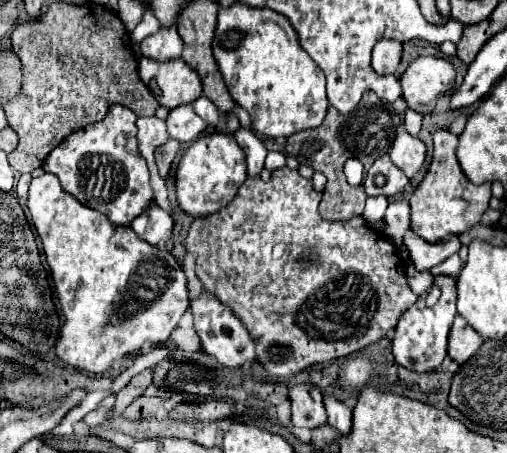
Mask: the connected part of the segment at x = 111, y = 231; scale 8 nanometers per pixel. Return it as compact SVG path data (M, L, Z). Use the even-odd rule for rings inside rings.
M52 173L32 179L28 209L32 223L40 233L58 301L64 311L64 325L56 343L56 355L64 363L76 367L78 371L104 373L110 371L114 361L142 351L144 345L162 345L168 341L170 333L190 307L188 279L180 261L174 259L172 253L144 243L132 227L112 225L98 211L84 207L78 199L72 199L72 195L60 187L60 181Z

